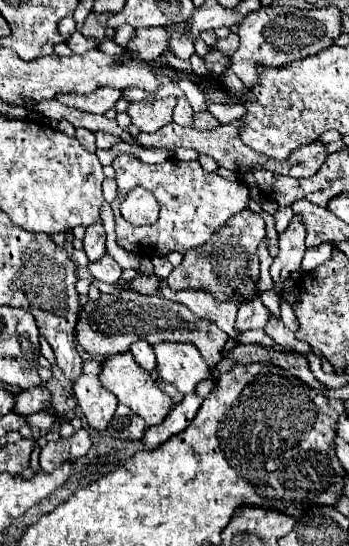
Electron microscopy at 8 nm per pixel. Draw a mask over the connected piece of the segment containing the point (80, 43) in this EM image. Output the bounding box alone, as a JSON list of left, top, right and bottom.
[68,30,98,54]

